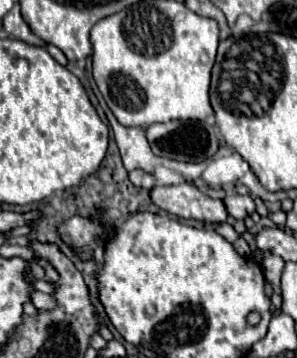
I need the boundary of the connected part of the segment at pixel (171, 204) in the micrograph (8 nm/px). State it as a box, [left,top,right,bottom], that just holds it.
[150,182,228,224]

